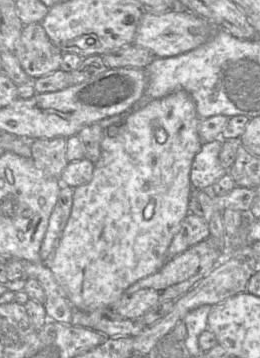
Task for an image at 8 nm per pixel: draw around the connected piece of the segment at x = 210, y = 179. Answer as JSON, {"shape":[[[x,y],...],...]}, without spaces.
{"shape":[[[222,139],[204,142],[191,164],[190,182],[193,189],[211,187],[228,173],[219,161]]]}

